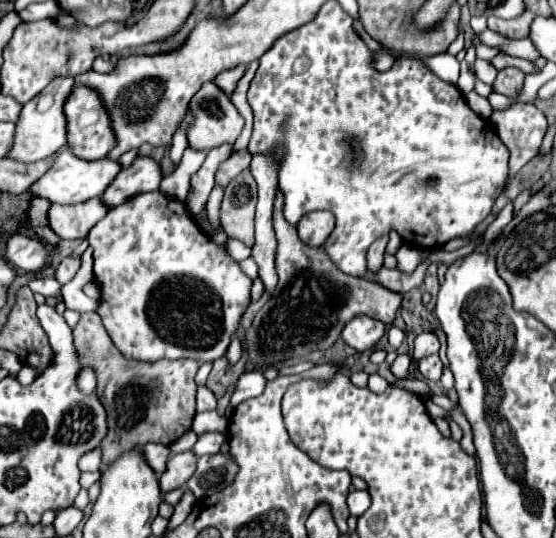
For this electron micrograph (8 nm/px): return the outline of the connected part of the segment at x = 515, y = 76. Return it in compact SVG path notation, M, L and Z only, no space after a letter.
M505 67L505 69L501 69L499 75L497 75L497 79L495 79L495 83L493 83L493 91L513 97L513 95L517 95L517 91L521 89L523 77L525 77L525 73L523 73L521 69L517 69L517 67Z

